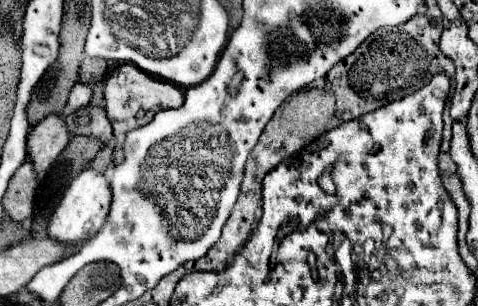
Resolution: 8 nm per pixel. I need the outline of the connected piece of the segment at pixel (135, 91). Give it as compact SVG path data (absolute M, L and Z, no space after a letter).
M121 64L119 68L115 68L105 82L103 94L105 94L105 106L103 108L107 112L107 118L113 124L113 136L115 136L115 142L117 142L113 156L119 156L125 134L137 126L137 112L143 106L147 106L147 100L157 100L157 104L151 104L151 106L157 106L159 110L177 108L177 106L183 104L183 92L175 84L159 80L155 76L149 76L147 72L143 72L141 68L137 68L133 64Z

